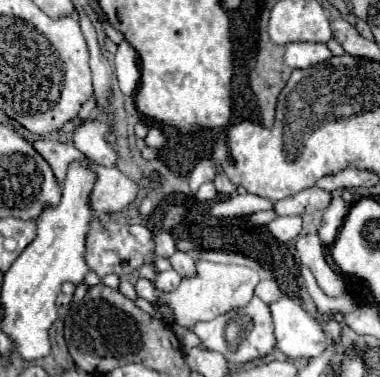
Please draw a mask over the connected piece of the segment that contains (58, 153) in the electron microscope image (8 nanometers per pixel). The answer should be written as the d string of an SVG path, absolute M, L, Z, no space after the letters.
M42 139L42 141L34 143L34 149L48 161L58 183L64 181L64 175L66 175L70 163L84 159L84 155L80 155L80 151L76 151L76 147L72 147L72 143Z

